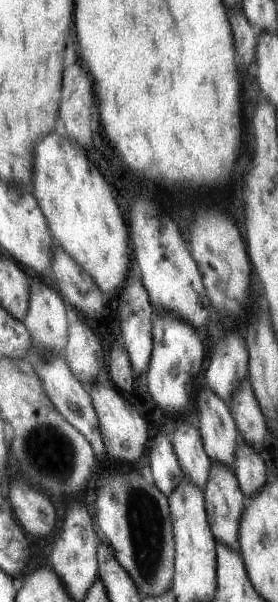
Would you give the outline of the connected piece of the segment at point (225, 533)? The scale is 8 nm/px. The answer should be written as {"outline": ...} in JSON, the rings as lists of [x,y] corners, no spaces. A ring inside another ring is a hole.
{"outline":[[[213,462],[203,496],[214,540],[238,552],[239,520],[247,498],[240,490],[234,468]]]}

